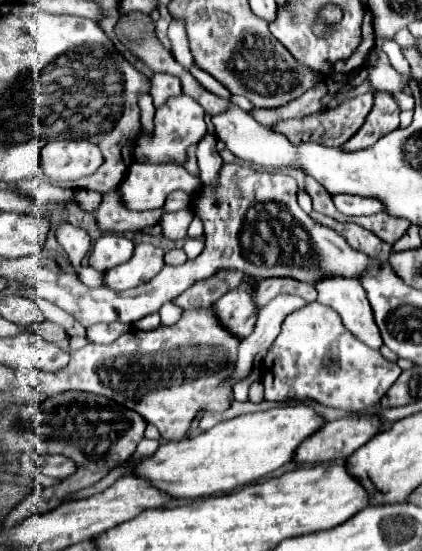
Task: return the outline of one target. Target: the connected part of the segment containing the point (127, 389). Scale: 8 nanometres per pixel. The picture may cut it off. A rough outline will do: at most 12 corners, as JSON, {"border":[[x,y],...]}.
{"border":[[215,308],[29,370],[83,390],[181,440],[233,402],[239,338]]}

